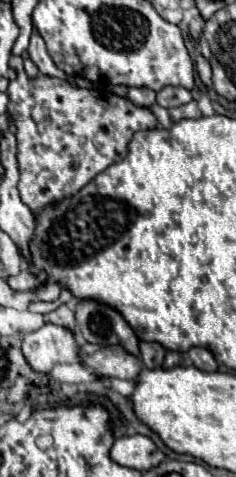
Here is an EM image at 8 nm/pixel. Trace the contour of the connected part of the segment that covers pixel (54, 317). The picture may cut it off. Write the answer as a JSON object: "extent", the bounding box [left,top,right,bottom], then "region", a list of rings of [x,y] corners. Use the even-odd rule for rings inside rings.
{"extent":[43,305,75,329],"region":[[[59,305],[55,311],[43,315],[43,319],[47,323],[55,323],[55,325],[63,325],[69,329],[75,329],[75,319],[73,319],[73,311],[67,305]]]}

